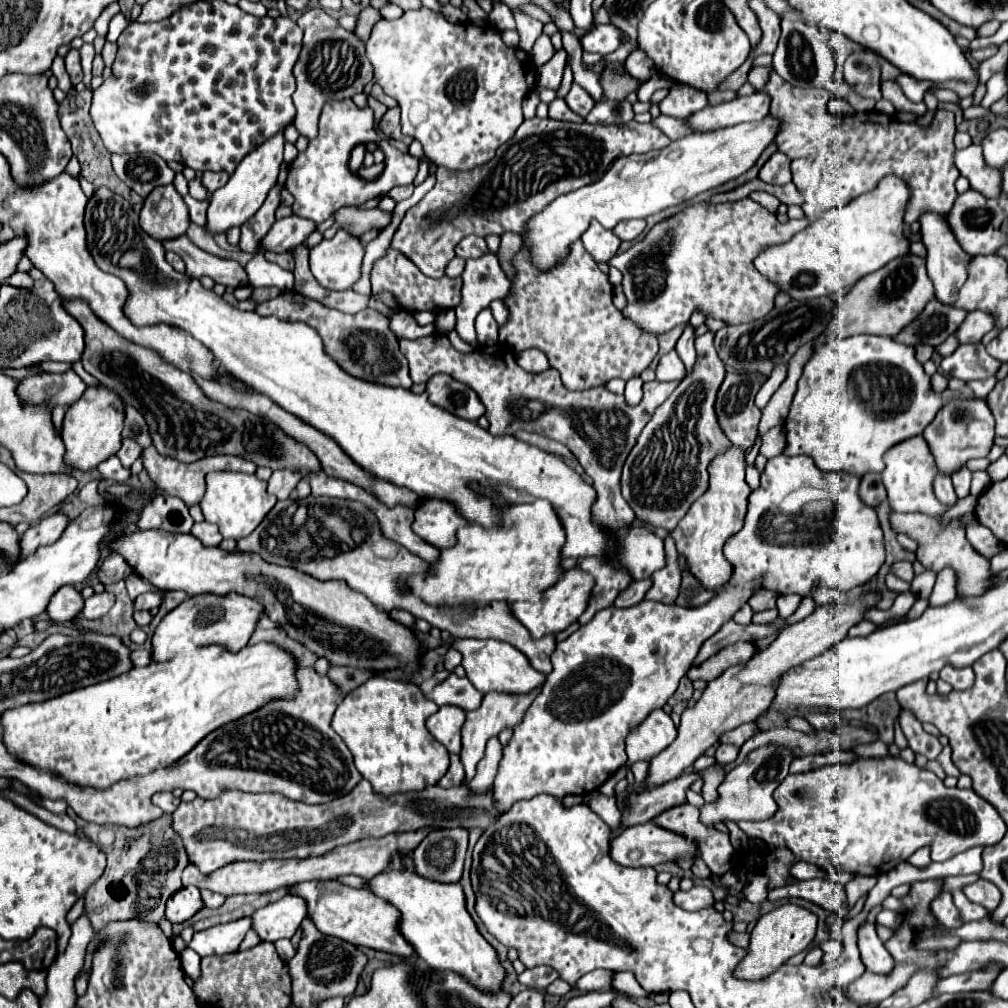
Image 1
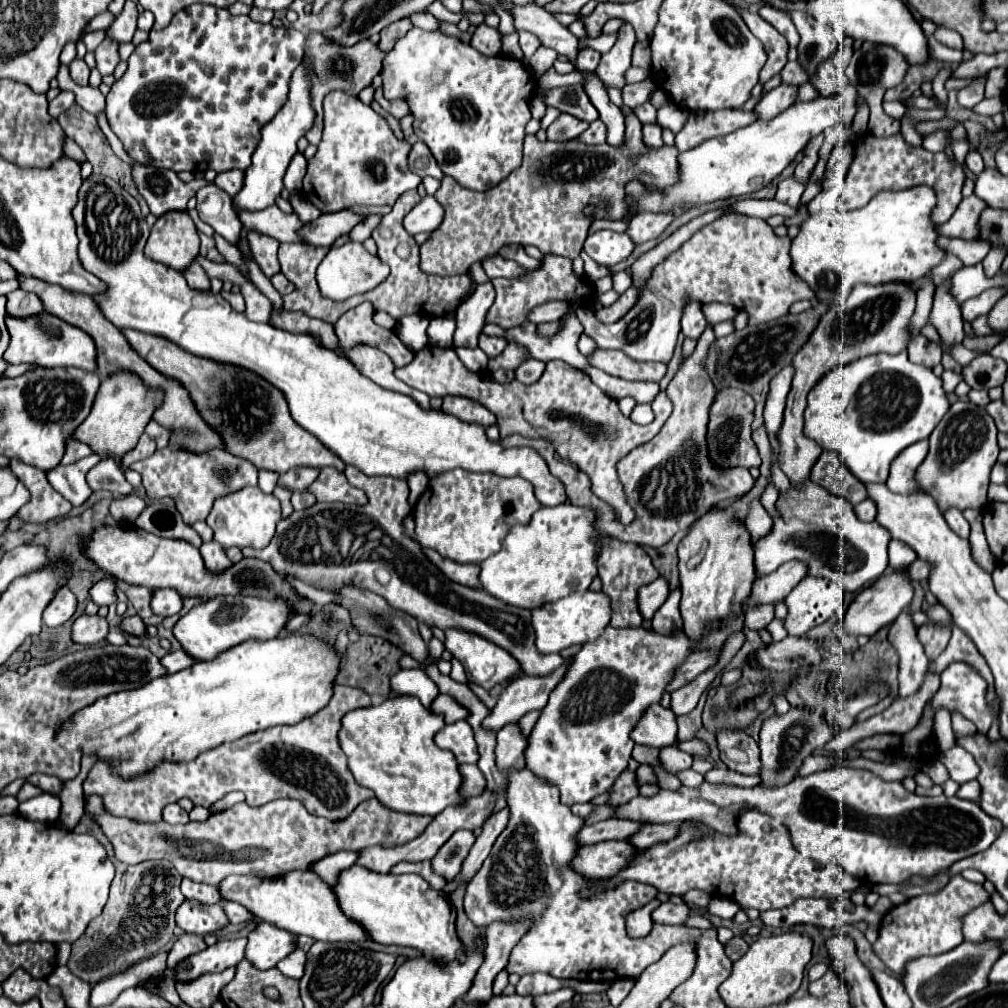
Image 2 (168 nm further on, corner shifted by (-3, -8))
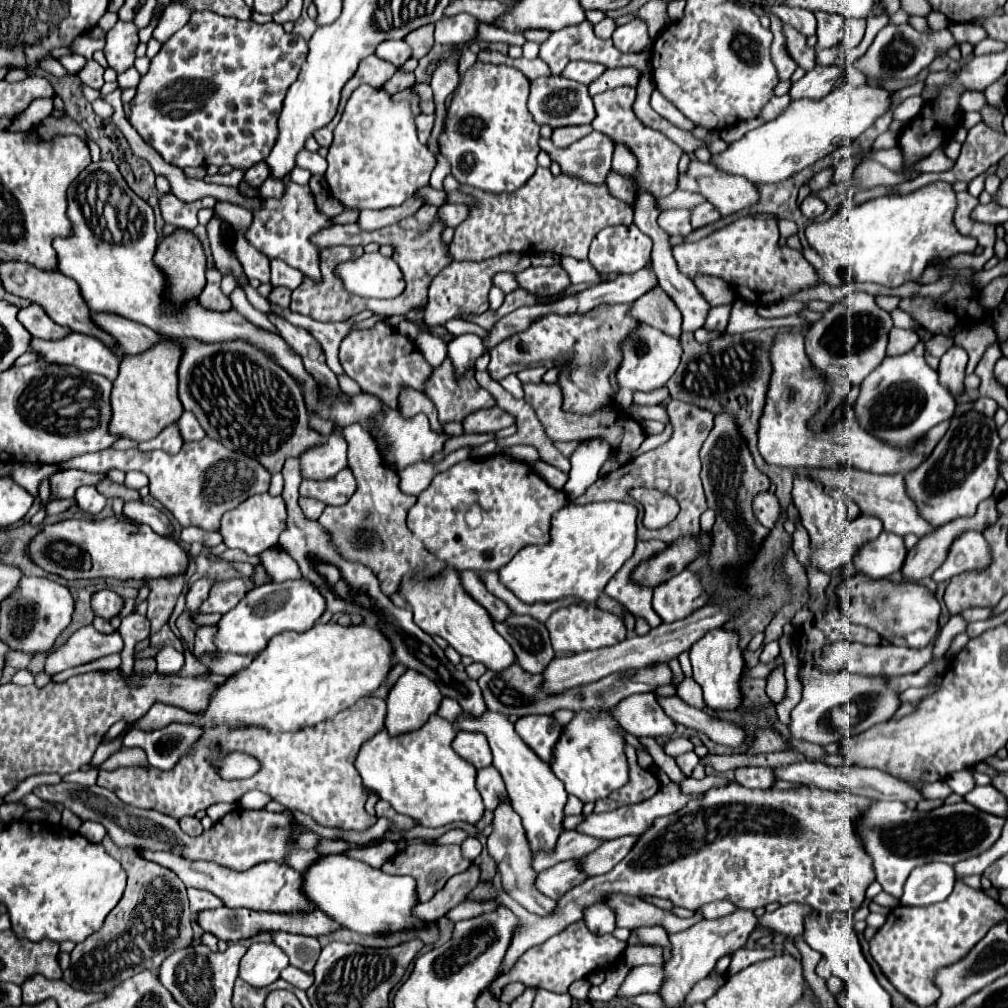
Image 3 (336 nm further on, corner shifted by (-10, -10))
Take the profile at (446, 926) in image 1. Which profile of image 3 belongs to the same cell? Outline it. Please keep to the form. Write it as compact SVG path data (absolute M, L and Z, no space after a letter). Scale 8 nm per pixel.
M324 854L302 874L306 898L342 926L360 934L386 934L414 928L412 904L416 906L416 882L410 876L390 876L346 854Z

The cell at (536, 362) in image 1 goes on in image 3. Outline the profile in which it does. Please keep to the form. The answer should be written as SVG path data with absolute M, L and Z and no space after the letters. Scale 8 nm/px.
M528 368L528 370L518 372L518 378L520 378L520 382L542 382L544 372L546 372L546 368Z

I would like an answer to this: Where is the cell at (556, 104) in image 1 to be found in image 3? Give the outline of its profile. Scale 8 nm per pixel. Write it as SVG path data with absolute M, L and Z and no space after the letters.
M566 126L566 128L560 128L560 130L552 132L552 142L558 148L568 148L570 144L584 138L590 132L592 132L592 126Z

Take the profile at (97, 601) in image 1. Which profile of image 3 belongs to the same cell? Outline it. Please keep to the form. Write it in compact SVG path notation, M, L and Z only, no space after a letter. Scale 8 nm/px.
M84 626L78 632L74 632L64 646L48 654L44 672L48 676L54 676L62 670L92 662L96 658L122 652L124 644L118 632L114 634L100 634L94 630L94 626Z

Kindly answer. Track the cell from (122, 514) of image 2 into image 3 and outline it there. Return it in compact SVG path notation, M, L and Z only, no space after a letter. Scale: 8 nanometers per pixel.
M102 478L102 480L96 484L96 490L98 490L100 494L104 494L106 498L120 496L124 502L128 502L130 498L140 498L138 490L130 490L130 488L126 488L124 484L114 484L110 478Z

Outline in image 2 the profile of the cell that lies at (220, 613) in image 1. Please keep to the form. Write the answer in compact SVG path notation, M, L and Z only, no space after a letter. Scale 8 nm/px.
M217 596L199 606L193 606L173 628L173 636L181 644L181 648L193 660L213 660L217 652L231 648L235 644L247 640L269 640L275 638L289 616L289 608L281 604L281 600L261 600L251 596Z

